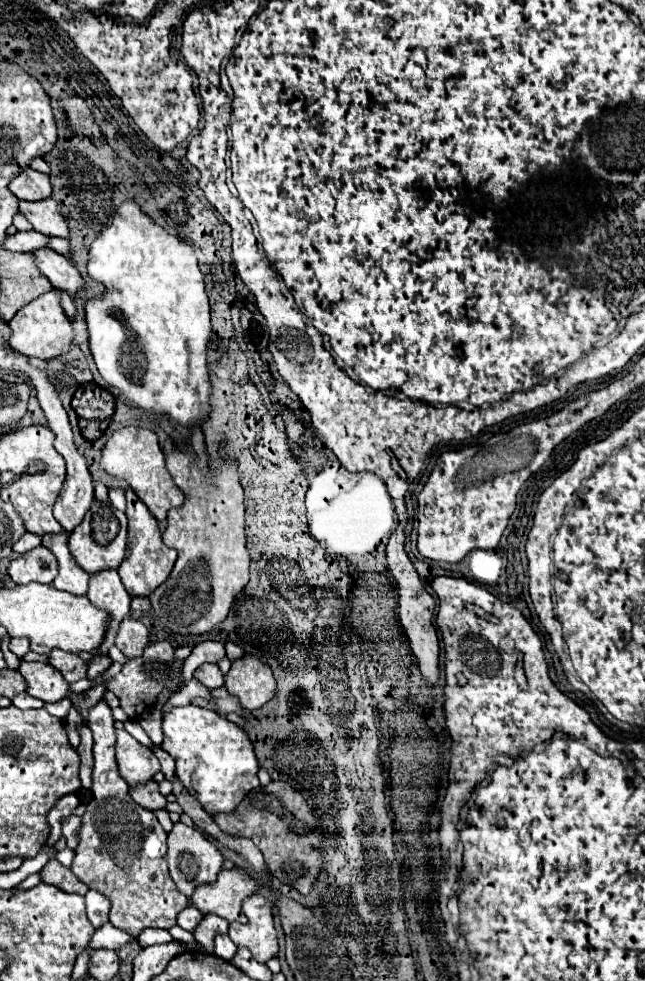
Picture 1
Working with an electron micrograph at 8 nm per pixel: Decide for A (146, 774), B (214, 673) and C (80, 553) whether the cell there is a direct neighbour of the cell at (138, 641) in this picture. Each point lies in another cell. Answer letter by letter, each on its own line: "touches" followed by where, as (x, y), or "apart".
A: apart
B: apart
C: apart

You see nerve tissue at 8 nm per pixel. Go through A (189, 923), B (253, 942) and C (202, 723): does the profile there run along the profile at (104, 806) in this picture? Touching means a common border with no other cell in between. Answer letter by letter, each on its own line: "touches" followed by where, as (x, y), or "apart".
A: touches (179, 913)
B: apart
C: apart

